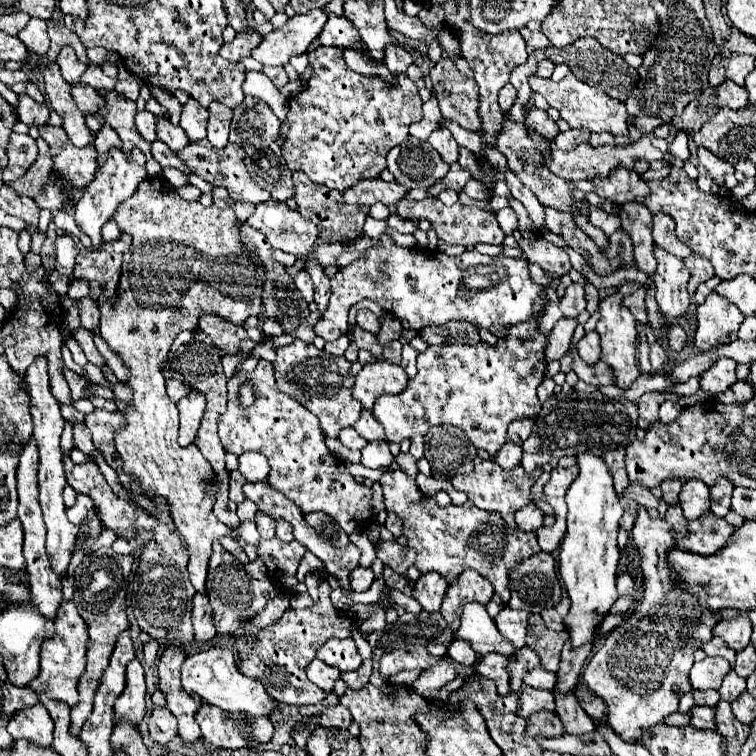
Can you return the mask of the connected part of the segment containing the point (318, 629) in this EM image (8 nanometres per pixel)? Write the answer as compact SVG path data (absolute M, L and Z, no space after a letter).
M321 582L317 604L305 610L295 610L295 608L287 610L273 626L267 626L259 632L259 638L255 640L255 644L253 640L249 640L245 644L239 642L237 646L239 658L241 658L239 670L247 674L249 678L259 678L267 694L271 694L271 698L275 698L277 702L301 706L301 704L317 704L327 696L327 692L319 690L307 678L305 668L315 658L315 652L319 646L323 646L323 642L327 642L329 638L351 636L351 620L339 616L339 612L329 600L329 594L331 594L331 586L327 582Z

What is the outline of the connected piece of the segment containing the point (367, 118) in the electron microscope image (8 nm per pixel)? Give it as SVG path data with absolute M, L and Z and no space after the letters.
M315 48L309 52L309 66L311 66L311 78L307 88L289 100L289 134L283 144L283 158L287 166L293 172L303 172L311 182L323 184L331 190L345 192L355 182L367 180L367 178L379 178L379 174L387 168L387 152L403 142L409 134L409 126L423 118L421 112L421 98L419 88L405 76L399 74L401 86L387 86L381 78L365 78L357 72L353 72L345 60L343 52L337 48Z

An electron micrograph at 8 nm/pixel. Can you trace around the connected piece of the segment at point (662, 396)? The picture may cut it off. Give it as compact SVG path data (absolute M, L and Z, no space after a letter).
M659 391L645 392L639 398L639 428L641 430L647 430L647 426L651 426L659 420L657 410L663 400L672 400L672 402L678 403L679 398L675 394L665 394L665 392Z

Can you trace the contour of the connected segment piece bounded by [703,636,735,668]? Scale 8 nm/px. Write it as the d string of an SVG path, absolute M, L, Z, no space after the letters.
M713 636L711 638L711 642L707 642L707 644L703 644L703 652L707 654L707 656L721 656L721 658L725 658L729 664L731 664L731 668L733 668L733 662L735 662L735 652L721 640L721 638L717 638L717 636Z

